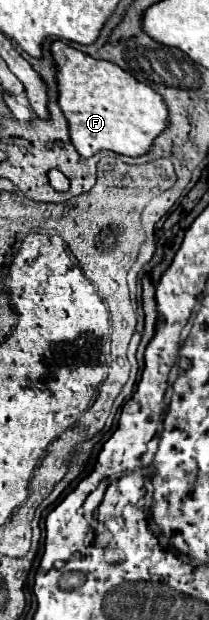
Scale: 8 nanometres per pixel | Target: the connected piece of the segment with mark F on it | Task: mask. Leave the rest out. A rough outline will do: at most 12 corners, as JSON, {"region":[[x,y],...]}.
{"region":[[51,42],[81,158],[141,156],[167,126],[151,86]]}

